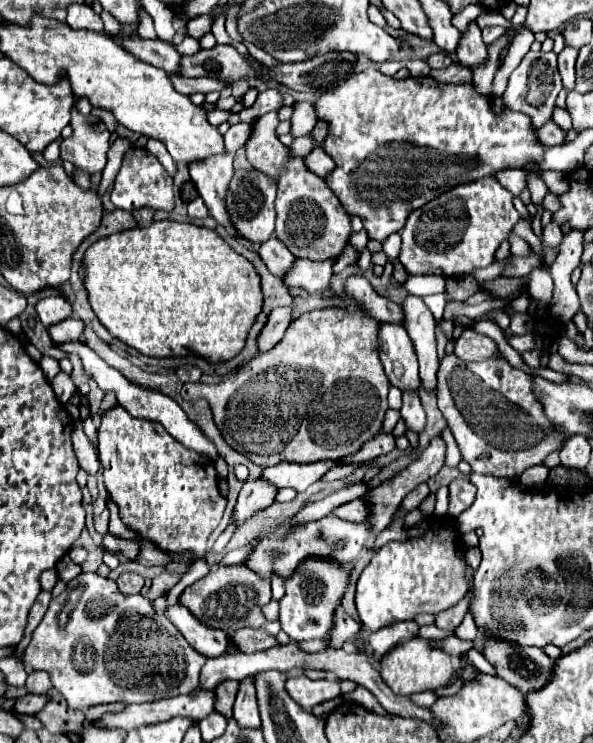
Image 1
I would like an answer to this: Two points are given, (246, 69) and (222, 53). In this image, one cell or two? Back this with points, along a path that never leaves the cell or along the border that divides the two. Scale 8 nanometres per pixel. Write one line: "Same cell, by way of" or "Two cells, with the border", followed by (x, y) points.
Same cell, by way of (231, 68)

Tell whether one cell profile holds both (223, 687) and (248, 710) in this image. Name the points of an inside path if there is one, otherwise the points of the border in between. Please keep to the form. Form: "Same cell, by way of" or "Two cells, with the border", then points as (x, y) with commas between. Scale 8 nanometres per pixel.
Two cells, with the border (233, 717), (233, 707), (239, 690), (239, 683)

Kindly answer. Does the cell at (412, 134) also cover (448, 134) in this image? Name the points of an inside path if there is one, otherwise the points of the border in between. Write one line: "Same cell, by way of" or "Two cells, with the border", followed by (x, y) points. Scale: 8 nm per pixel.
Same cell, by way of (430, 137)

